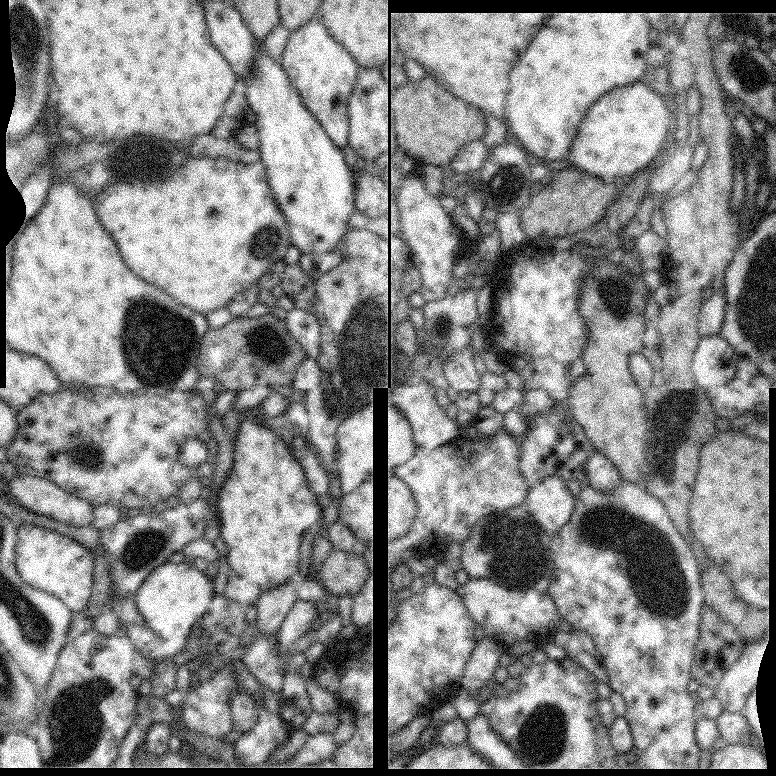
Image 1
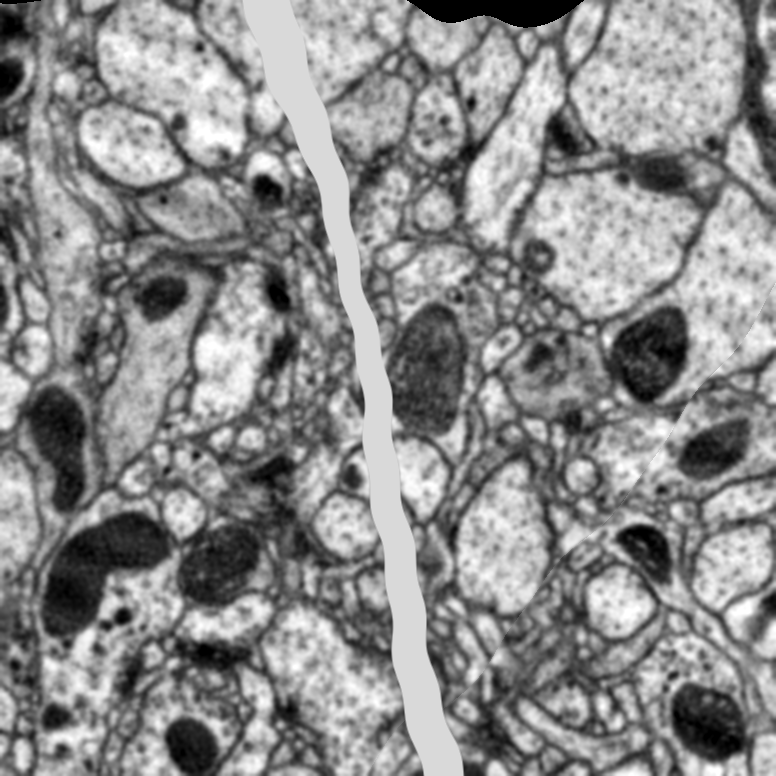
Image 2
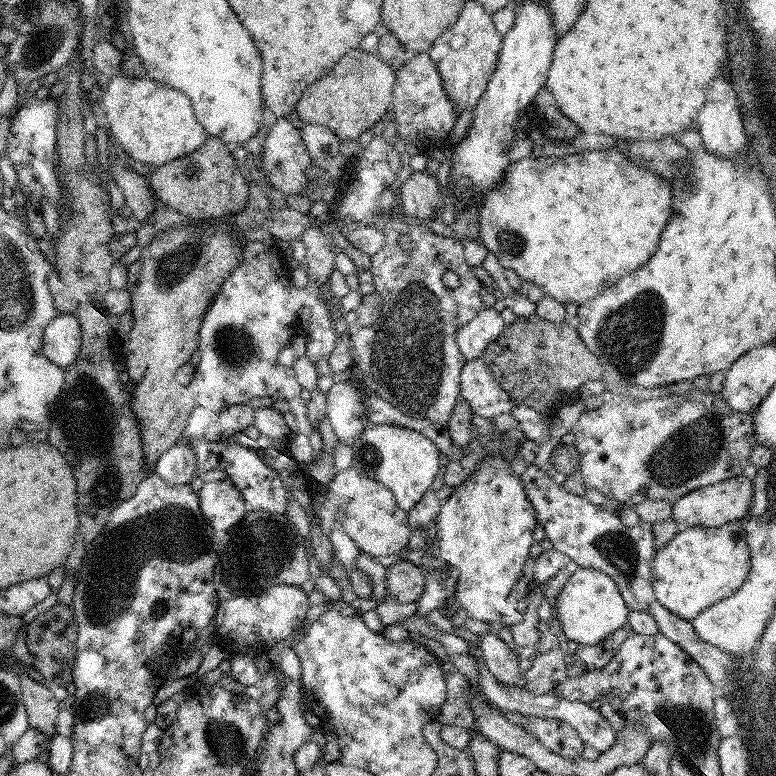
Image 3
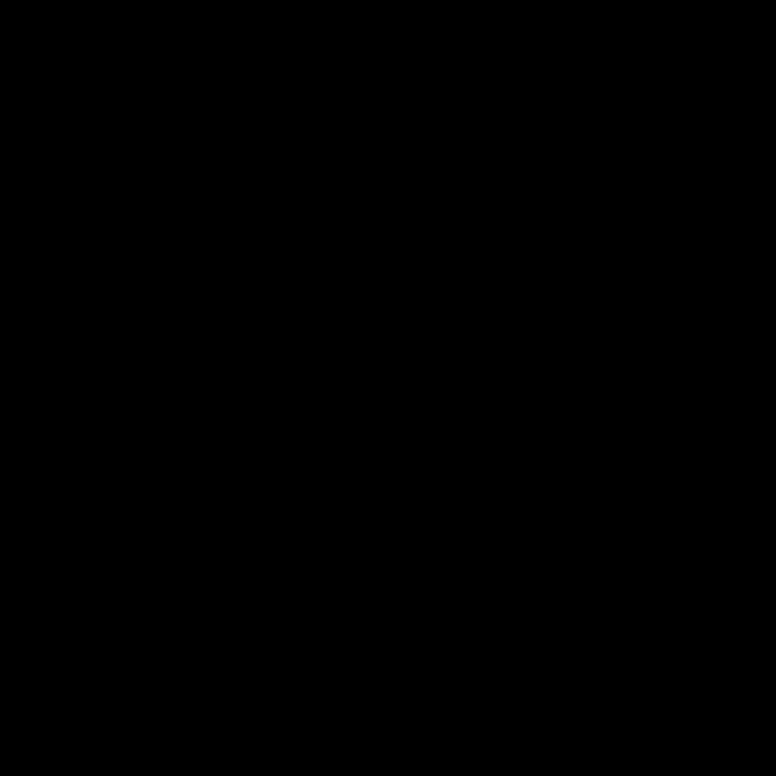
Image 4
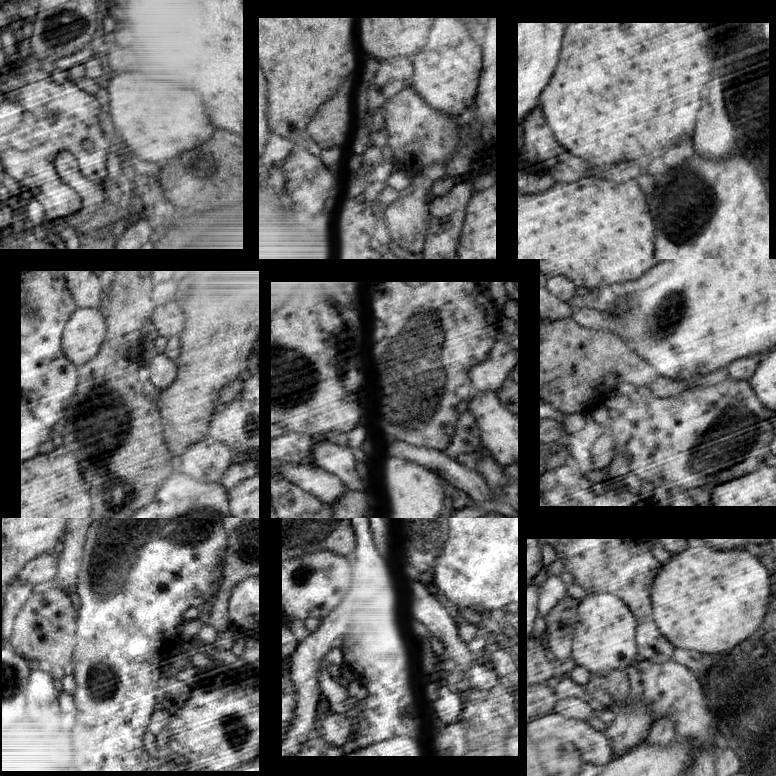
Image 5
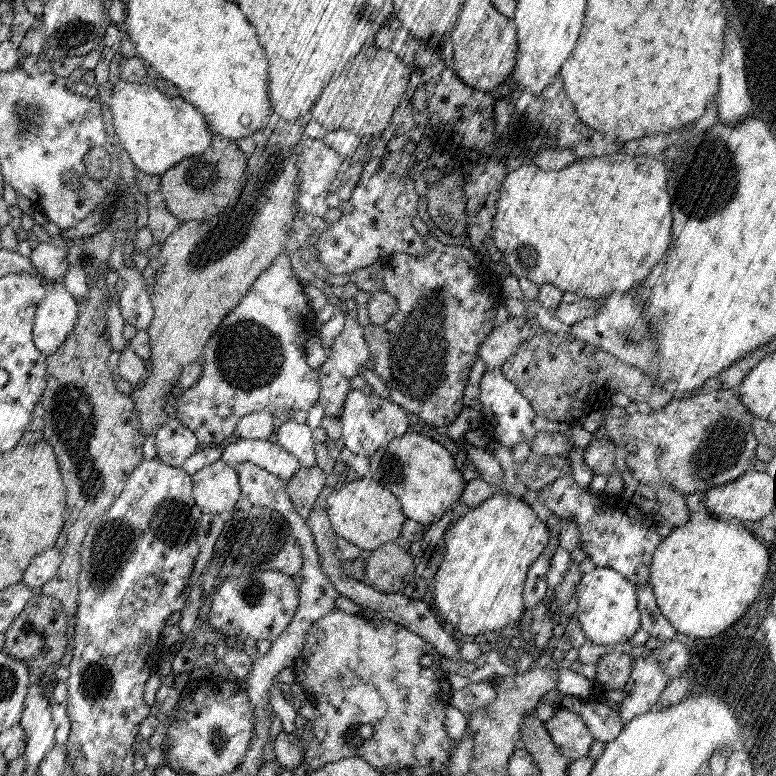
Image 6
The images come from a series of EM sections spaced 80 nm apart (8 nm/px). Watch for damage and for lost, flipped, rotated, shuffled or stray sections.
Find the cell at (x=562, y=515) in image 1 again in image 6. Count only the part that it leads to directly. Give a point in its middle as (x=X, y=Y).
(x=217, y=490)

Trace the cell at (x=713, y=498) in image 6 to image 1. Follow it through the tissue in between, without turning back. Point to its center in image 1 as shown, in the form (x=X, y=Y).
(x=37, y=496)

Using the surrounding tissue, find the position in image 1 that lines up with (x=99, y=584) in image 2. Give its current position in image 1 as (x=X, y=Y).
(x=632, y=569)

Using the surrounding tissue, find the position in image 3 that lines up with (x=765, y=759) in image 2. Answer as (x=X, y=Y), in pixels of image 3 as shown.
(x=736, y=765)

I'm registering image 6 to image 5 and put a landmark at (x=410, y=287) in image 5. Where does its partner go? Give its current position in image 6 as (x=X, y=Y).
(x=417, y=264)

